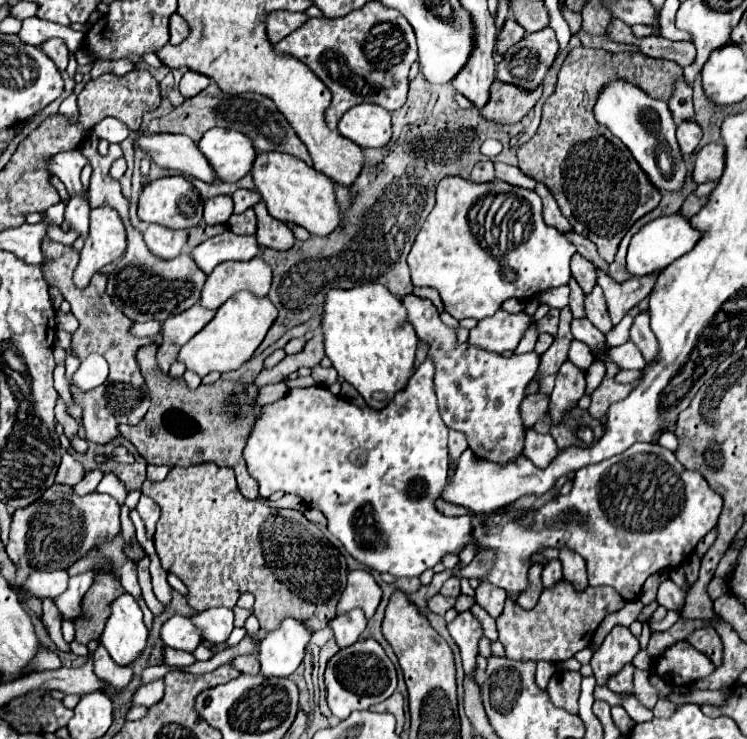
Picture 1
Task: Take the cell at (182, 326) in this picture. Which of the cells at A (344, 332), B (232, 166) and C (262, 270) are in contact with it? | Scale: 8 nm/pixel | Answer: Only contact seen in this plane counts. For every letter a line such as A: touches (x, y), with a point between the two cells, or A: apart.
A: apart
B: apart
C: touches (206, 307)

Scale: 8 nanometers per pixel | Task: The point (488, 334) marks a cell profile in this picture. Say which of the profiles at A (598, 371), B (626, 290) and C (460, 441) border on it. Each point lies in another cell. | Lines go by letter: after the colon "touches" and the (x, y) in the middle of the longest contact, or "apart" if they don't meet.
A: apart
B: apart
C: apart

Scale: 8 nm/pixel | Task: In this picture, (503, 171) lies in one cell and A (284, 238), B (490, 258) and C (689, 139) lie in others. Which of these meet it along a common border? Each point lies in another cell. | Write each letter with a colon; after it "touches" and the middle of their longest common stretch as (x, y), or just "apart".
A: apart
B: touches (515, 184)
C: apart

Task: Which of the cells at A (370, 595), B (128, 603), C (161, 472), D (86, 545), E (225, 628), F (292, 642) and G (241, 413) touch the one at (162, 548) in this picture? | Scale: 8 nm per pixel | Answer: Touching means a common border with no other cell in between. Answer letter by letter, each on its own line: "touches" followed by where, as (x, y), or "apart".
A: touches (342, 592)
B: apart
C: touches (159, 481)
D: apart
E: touches (214, 607)
F: touches (294, 619)
G: touches (219, 466)

